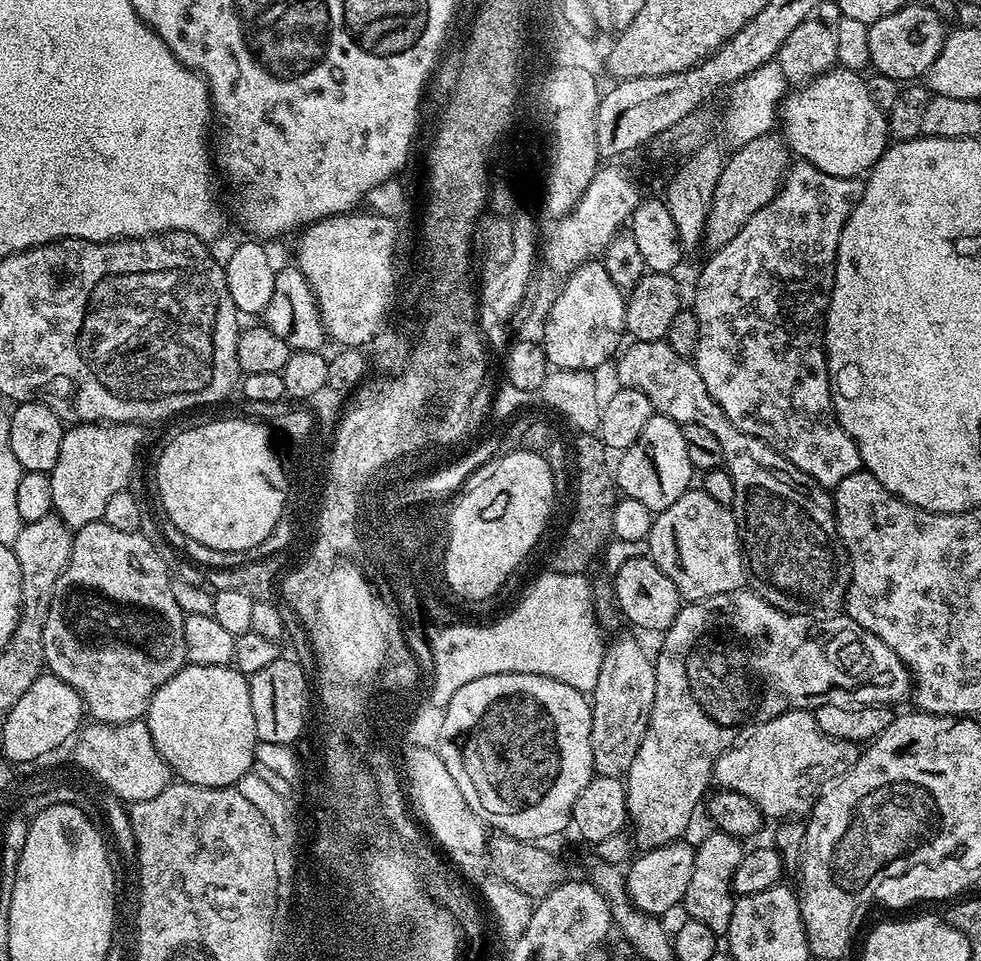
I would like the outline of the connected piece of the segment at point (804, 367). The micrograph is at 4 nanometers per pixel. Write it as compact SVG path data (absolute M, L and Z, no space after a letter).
M796 162L789 167L778 194L762 210L730 238L730 242L722 245L718 251L711 253L700 272L700 281L696 284L696 305L694 311L698 318L700 337L696 347L694 363L698 374L702 374L702 382L706 382L706 390L710 390L710 398L722 406L726 418L737 421L740 429L762 442L766 442L778 454L782 454L792 463L793 468L802 470L807 476L825 486L834 486L842 482L842 478L850 478L850 474L861 471L860 451L858 446L846 434L846 430L838 422L836 408L832 405L832 383L828 377L828 357L824 355L824 318L828 311L828 301L832 295L834 278L836 277L836 251L840 241L840 232L846 226L848 215L854 210L856 203L864 193L864 180L855 176L835 176L818 170L807 162Z

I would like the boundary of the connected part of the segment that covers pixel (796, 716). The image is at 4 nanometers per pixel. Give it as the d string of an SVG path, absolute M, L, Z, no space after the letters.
M789 710L775 716L770 722L756 725L743 739L724 751L712 768L712 780L720 783L717 785L721 789L746 794L746 798L750 798L750 802L754 802L754 806L758 806L765 817L800 818L800 815L803 817L811 813L825 785L843 776L856 765L860 753L861 749L848 740L835 740L827 736L818 726L811 711Z

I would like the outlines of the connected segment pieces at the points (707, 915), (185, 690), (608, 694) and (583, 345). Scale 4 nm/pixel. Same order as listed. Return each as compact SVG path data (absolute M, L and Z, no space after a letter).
M709 831L710 834L701 844L695 845L696 857L694 870L690 874L690 886L686 886L682 908L688 911L691 919L710 926L718 934L727 933L732 917L734 893L732 879L742 862L746 848L741 841L726 832Z
M185 663L154 694L146 723L154 746L183 783L231 788L257 763L258 741L248 682L249 677L235 666Z
M620 636L604 649L602 670L598 670L598 686L590 693L592 705L592 767L598 776L623 777L634 762L634 754L638 754L638 746L642 746L642 737L646 734L648 724L652 720L654 706L654 682L656 681L656 665L653 657L632 636Z
M585 262L580 267L571 269L567 276L568 281L561 286L560 293L558 291L555 293L552 301L548 320L544 324L545 332L542 343L546 358L553 369L565 368L586 372L600 364L609 363L617 355L621 347L620 339L625 339L626 336L624 331L626 296L622 289L614 286L614 282L610 282L610 274L606 274L603 263Z

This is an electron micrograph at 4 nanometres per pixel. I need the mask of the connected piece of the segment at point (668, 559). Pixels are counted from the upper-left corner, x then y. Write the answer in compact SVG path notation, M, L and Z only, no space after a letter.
M689 490L674 506L664 512L655 513L652 529L647 538L648 556L674 582L685 601L709 600L715 596L725 596L728 592L738 592L746 584L746 561L740 547L740 531L736 529L735 515L727 504L714 502L703 490Z

